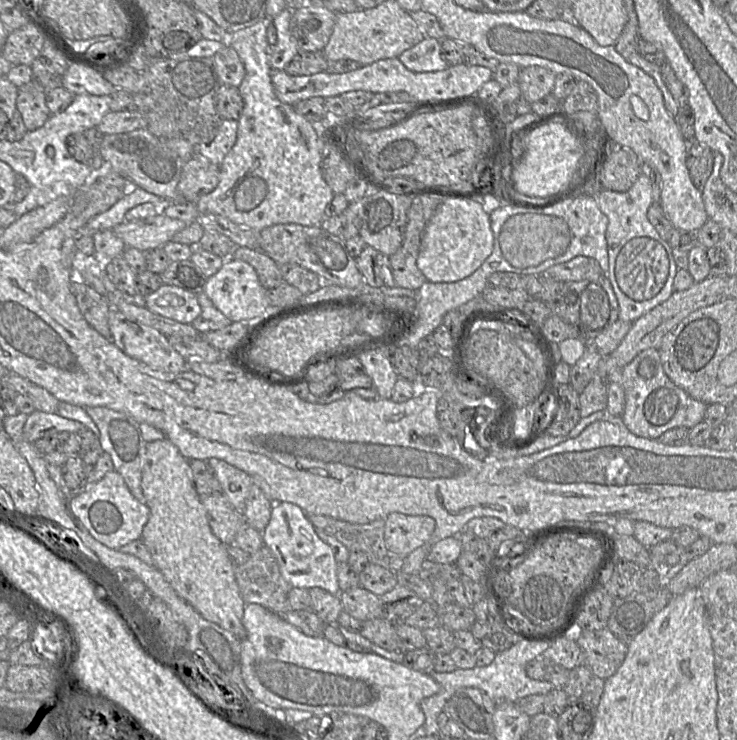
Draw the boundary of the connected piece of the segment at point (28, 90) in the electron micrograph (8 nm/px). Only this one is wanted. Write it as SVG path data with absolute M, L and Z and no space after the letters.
M34 78L18 88L16 110L21 114L27 131L42 127L51 117L45 93L45 88Z

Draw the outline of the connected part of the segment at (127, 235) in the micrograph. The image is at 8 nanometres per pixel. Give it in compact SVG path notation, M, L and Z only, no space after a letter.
M160 211L157 215L135 221L124 221L112 231L126 247L136 248L144 253L162 248L172 241L188 223L170 218Z

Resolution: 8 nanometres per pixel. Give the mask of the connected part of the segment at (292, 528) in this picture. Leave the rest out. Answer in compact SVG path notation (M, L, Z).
M275 502L271 518L262 531L263 543L274 554L284 579L295 588L310 589L319 587L333 595L339 595L337 567L331 547L316 533L306 513L297 505L289 502Z

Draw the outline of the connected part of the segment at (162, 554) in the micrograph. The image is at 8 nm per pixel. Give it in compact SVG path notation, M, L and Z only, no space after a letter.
M168 438L147 443L143 464L141 489L150 516L143 527L141 539L166 580L177 594L186 600L206 620L218 624L240 640L246 637L243 615L246 603L241 597L235 578L234 567L227 553L227 545L212 532L208 516L192 478L189 460L186 459Z

